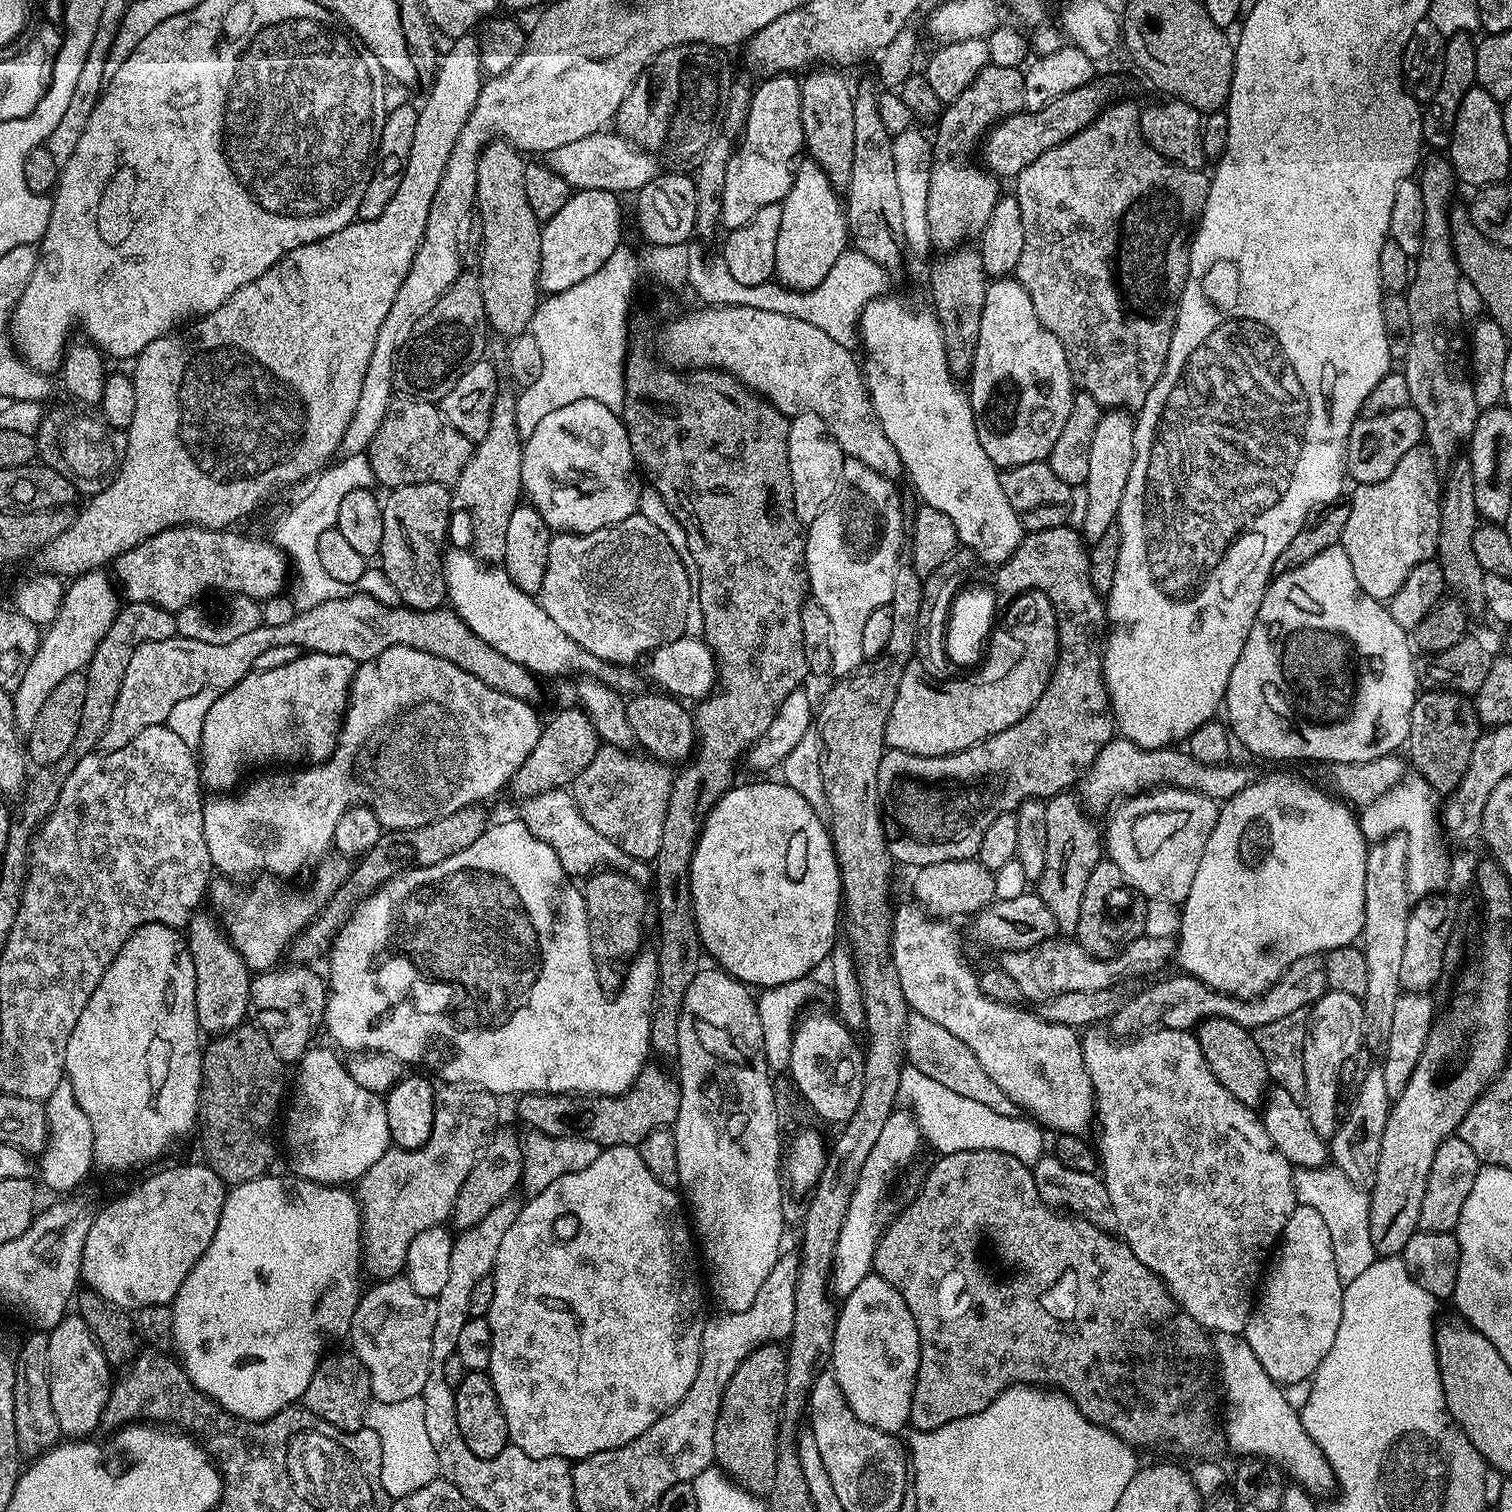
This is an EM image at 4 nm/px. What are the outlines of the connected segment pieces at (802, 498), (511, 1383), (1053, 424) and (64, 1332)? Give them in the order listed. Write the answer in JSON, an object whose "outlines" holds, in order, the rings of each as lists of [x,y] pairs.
{"outlines":[[[[798,412],[791,417],[788,426],[788,457],[794,510],[801,524],[807,526],[814,522],[814,518],[818,518],[818,514],[822,514],[824,507],[832,503],[832,497],[840,487],[840,475],[846,457],[824,419],[813,412]]],[[[623,1144],[603,1149],[598,1158],[586,1166],[586,1170],[578,1170],[578,1174],[566,1174],[558,1178],[558,1182],[550,1182],[546,1190],[535,1193],[529,1200],[532,1201],[521,1207],[514,1226],[506,1230],[492,1268],[490,1278],[494,1282],[494,1302],[490,1302],[486,1317],[492,1335],[492,1349],[490,1366],[486,1371],[494,1382],[502,1414],[506,1414],[511,1447],[530,1454],[530,1458],[545,1460],[551,1456],[561,1456],[566,1461],[575,1462],[634,1442],[638,1434],[646,1434],[646,1430],[650,1430],[658,1418],[665,1416],[671,1408],[678,1406],[678,1402],[682,1402],[682,1398],[686,1398],[686,1390],[690,1390],[698,1374],[702,1330],[706,1323],[706,1288],[702,1283],[698,1248],[685,1205],[673,1189],[662,1186],[662,1182],[658,1182],[658,1178],[646,1170],[639,1147]]],[[[996,278],[989,283],[986,306],[982,306],[982,327],[978,329],[978,350],[974,350],[971,380],[972,385],[966,388],[968,401],[972,403],[978,442],[982,442],[982,450],[986,450],[990,462],[1003,470],[1026,462],[1047,461],[1070,414],[1074,381],[1062,342],[1058,342],[1049,328],[1038,322],[1030,294],[1026,294],[1015,278]]],[[[69,1314],[48,1332],[50,1342],[50,1402],[64,1438],[88,1438],[100,1428],[102,1410],[112,1393],[114,1372],[102,1354],[90,1326],[79,1314]]]]}

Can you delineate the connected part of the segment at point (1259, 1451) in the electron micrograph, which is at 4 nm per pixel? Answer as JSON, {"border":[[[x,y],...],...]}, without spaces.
{"border":[[[1219,1333],[1214,1340],[1214,1359],[1218,1365],[1218,1380],[1222,1385],[1222,1431],[1227,1447],[1233,1448],[1240,1458],[1257,1457],[1264,1461],[1269,1461],[1276,1468],[1283,1470],[1297,1485],[1300,1485],[1313,1498],[1324,1496],[1328,1491],[1337,1487],[1336,1476],[1332,1473],[1332,1467],[1322,1454],[1322,1450],[1306,1434],[1306,1430],[1300,1421],[1299,1411],[1296,1411],[1286,1402],[1284,1389],[1276,1384],[1262,1370],[1262,1362],[1250,1350],[1250,1346],[1245,1342],[1243,1335]]]}

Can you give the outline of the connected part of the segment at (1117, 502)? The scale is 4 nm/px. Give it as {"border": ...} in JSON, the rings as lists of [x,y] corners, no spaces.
{"border":[[[1109,408],[1101,411],[1100,421],[1094,430],[1094,442],[1090,445],[1090,474],[1086,474],[1083,486],[1087,491],[1087,509],[1082,535],[1091,542],[1102,538],[1105,530],[1117,523],[1122,506],[1122,494],[1126,494],[1126,482],[1130,478],[1130,466],[1134,462],[1134,430],[1136,422],[1131,411]]]}

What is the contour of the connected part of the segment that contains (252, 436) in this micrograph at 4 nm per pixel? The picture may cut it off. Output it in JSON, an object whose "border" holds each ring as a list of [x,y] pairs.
{"border":[[[475,35],[455,37],[448,48],[448,53],[440,60],[436,68],[436,81],[432,84],[432,93],[418,108],[418,122],[414,126],[414,146],[410,146],[410,158],[406,162],[406,170],[402,174],[402,182],[398,186],[398,194],[390,198],[386,210],[378,214],[373,220],[357,219],[347,224],[342,230],[334,230],[326,238],[318,242],[310,242],[290,250],[277,262],[273,268],[266,270],[254,282],[234,290],[218,310],[201,316],[181,327],[179,330],[167,332],[162,338],[150,342],[146,350],[142,350],[135,357],[136,393],[138,406],[134,410],[134,422],[126,429],[128,445],[122,448],[123,459],[119,461],[114,475],[107,481],[108,488],[104,488],[84,508],[81,516],[73,519],[72,525],[54,542],[40,549],[34,556],[34,562],[44,574],[51,574],[61,578],[75,578],[83,572],[94,572],[111,565],[119,556],[126,554],[126,550],[134,550],[142,542],[146,542],[154,534],[167,528],[177,526],[203,526],[217,530],[228,530],[239,522],[243,516],[248,516],[275,488],[284,488],[287,484],[296,484],[299,480],[307,481],[315,477],[325,466],[333,463],[334,457],[341,451],[344,435],[354,418],[354,410],[358,406],[358,398],[362,394],[362,382],[366,378],[366,370],[370,366],[370,354],[374,354],[374,342],[378,338],[378,330],[382,322],[386,322],[386,314],[390,314],[390,306],[412,268],[416,257],[416,248],[422,242],[426,222],[430,218],[430,206],[434,202],[434,194],[438,190],[438,182],[442,182],[442,174],[446,162],[450,158],[450,150],[454,150],[454,142],[458,142],[458,134],[462,126],[470,118],[474,110],[474,102],[478,102],[478,94],[482,90],[486,79],[480,67],[480,40]]]}

